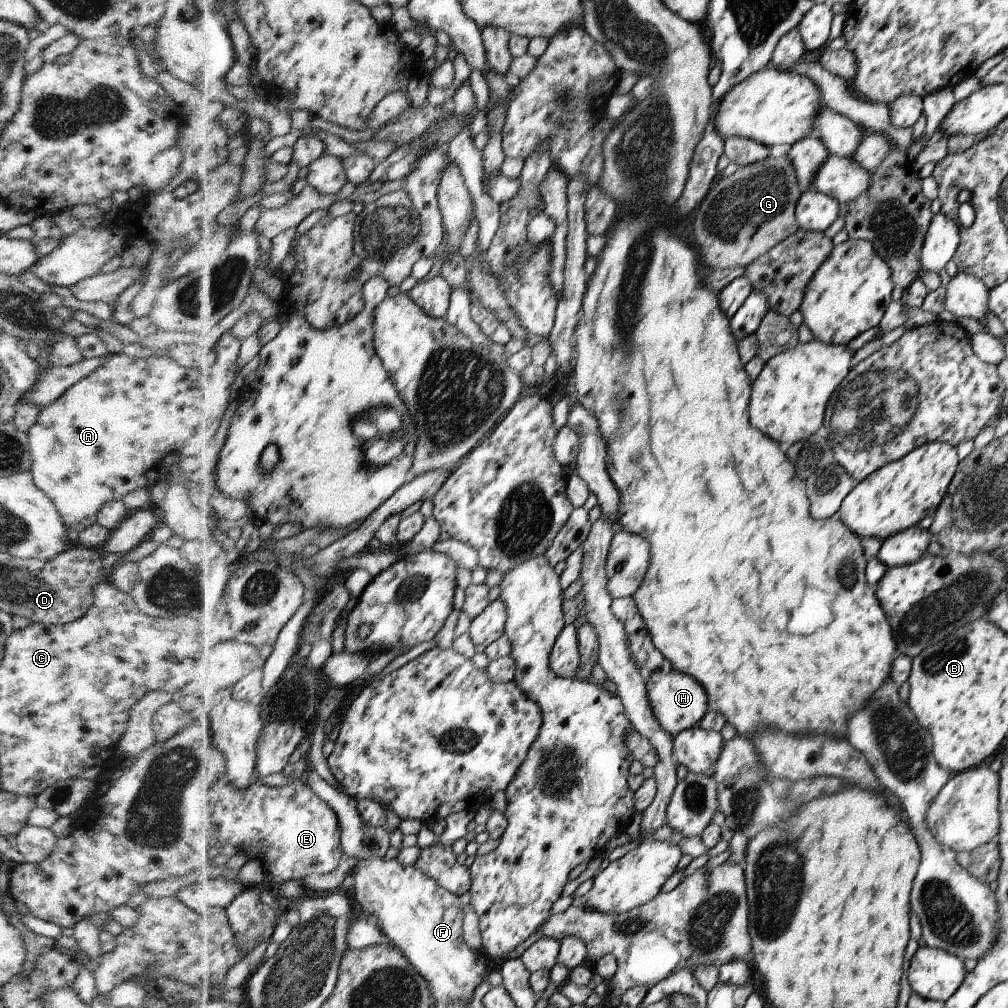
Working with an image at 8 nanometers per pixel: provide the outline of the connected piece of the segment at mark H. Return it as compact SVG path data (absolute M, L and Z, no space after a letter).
M662 667L652 673L646 688L653 715L672 738L698 725L706 711L710 709L709 698L704 686L690 675L672 668Z

